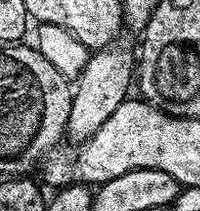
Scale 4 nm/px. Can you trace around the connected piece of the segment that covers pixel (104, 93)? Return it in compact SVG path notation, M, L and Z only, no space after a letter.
M121 43L107 45L105 49L95 50L89 56L84 70L81 71L74 85L72 102L70 103L70 119L68 120L67 136L73 137L76 143L90 140L94 131L118 111L123 101L129 100L128 88L134 85L134 53Z

